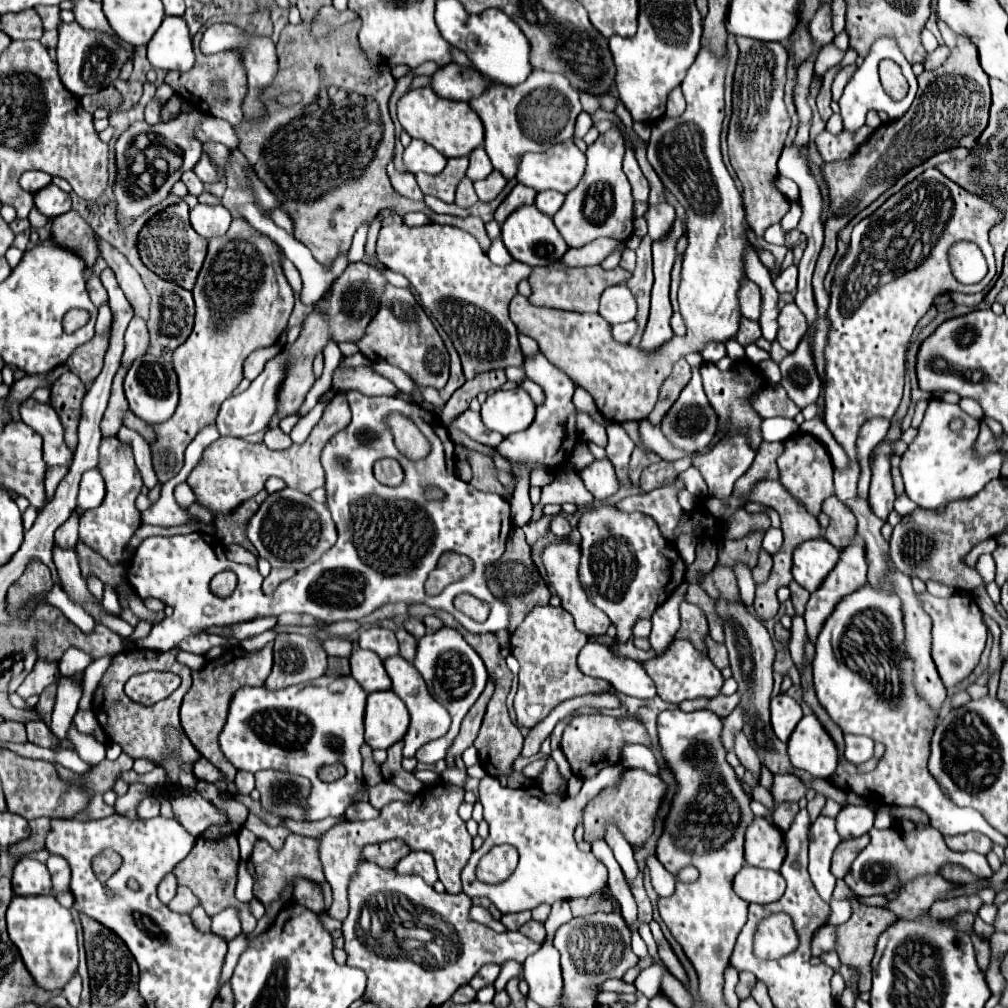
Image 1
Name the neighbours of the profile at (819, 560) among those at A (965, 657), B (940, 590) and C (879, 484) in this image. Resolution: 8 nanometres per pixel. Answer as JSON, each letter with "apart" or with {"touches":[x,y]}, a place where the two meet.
{"A":"apart","B":"apart","C":"apart"}

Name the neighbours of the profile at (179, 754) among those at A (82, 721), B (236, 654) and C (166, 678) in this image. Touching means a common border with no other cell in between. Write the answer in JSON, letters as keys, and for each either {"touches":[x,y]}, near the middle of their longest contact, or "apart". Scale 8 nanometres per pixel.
{"A":{"touches":[96,718]},"B":{"touches":[179,718]},"C":{"touches":[149,671]}}

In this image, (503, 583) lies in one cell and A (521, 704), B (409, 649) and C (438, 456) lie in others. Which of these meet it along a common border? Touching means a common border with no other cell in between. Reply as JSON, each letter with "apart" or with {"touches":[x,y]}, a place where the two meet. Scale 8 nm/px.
{"A":{"touches":[526,616]},"B":"apart","C":{"touches":[488,586]}}

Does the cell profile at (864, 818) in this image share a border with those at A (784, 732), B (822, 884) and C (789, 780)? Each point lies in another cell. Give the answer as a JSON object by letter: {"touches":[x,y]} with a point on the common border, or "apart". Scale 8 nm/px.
{"A":"apart","B":{"touches":[836,830]},"C":"apart"}

